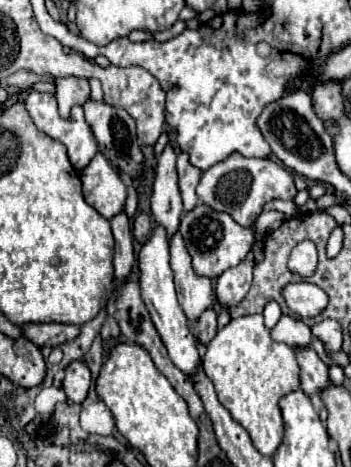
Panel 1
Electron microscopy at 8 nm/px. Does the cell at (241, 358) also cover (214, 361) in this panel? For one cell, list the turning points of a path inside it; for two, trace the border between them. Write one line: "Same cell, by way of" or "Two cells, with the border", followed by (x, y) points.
Same cell, by way of (228, 360)

